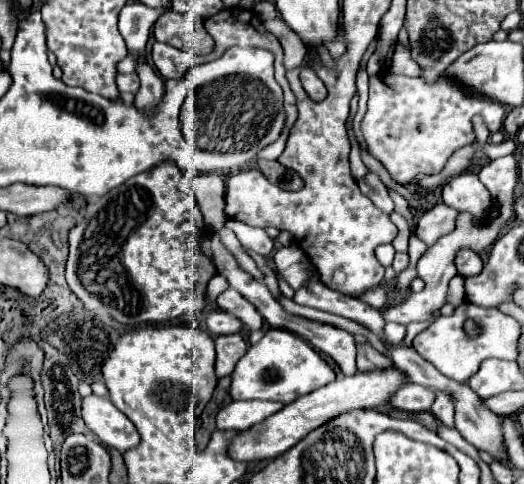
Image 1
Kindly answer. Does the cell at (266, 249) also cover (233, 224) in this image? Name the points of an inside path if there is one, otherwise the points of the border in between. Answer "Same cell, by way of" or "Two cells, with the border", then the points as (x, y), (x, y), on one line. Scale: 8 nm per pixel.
Same cell, by way of (251, 239)

